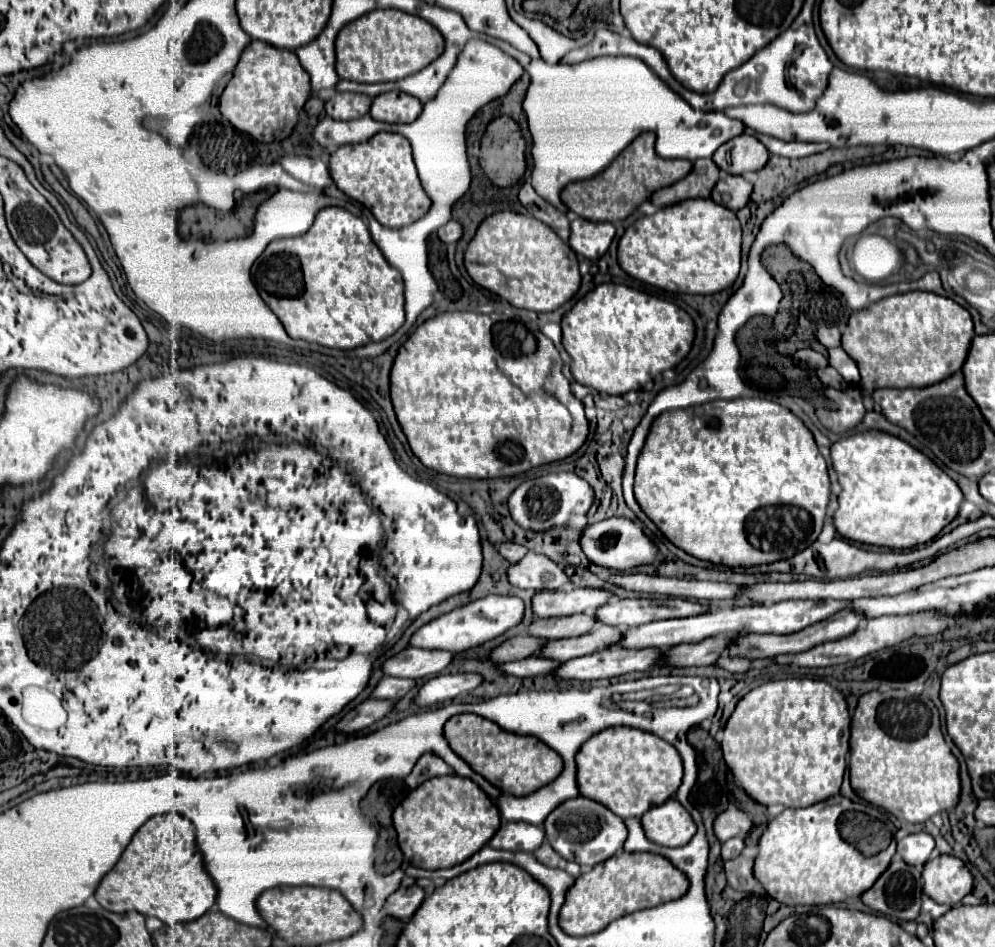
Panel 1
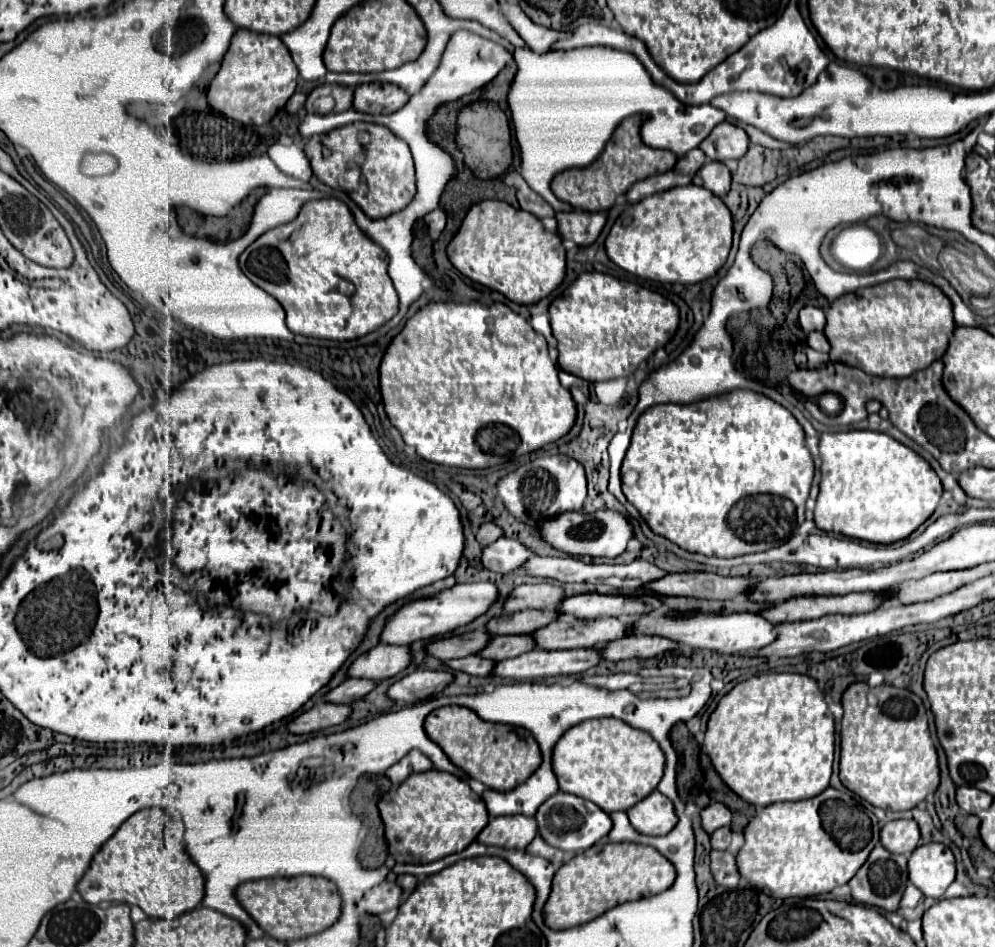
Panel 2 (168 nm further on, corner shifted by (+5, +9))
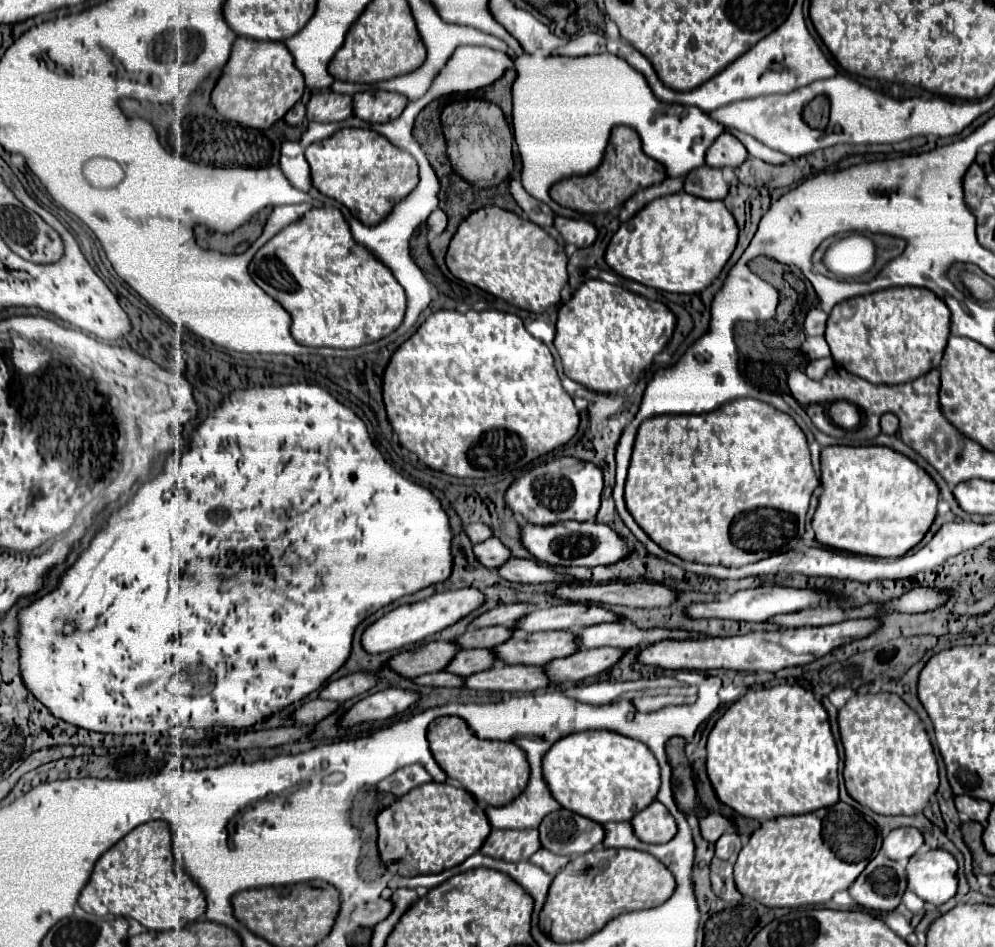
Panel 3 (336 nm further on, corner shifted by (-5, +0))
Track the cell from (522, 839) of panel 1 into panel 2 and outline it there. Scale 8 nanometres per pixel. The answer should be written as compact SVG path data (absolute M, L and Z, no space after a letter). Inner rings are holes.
M496 817L488 821L476 841L504 849L526 849L536 837L536 831L538 825L534 817Z

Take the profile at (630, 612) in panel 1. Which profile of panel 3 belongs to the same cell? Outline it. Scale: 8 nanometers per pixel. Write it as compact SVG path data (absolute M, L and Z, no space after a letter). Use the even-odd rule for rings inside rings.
M568 602L562 606L534 610L518 622L524 632L544 632L544 630L582 630L598 622L618 622L620 616L598 604Z

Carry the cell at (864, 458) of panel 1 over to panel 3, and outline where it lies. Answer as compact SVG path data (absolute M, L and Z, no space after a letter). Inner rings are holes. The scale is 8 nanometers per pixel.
M828 446L820 460L824 492L812 520L820 544L854 554L898 558L930 530L940 488L908 456L888 446Z

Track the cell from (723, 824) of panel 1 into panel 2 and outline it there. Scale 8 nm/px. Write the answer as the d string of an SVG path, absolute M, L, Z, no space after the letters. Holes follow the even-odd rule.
M710 803L708 807L704 807L700 811L700 819L702 819L702 829L706 833L714 833L718 827L730 825L732 821L732 813L728 811L726 805L722 803Z

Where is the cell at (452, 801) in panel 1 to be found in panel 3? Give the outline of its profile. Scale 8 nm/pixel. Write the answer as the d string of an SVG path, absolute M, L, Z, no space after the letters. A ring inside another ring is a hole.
M428 782L378 814L378 848L382 862L396 876L438 874L478 852L490 830L488 816L470 792L450 784Z

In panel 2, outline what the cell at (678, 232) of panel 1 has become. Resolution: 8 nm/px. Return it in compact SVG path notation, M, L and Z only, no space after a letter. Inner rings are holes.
M684 185L628 205L606 237L606 255L620 269L650 281L700 283L726 263L732 245L732 215L712 191Z

